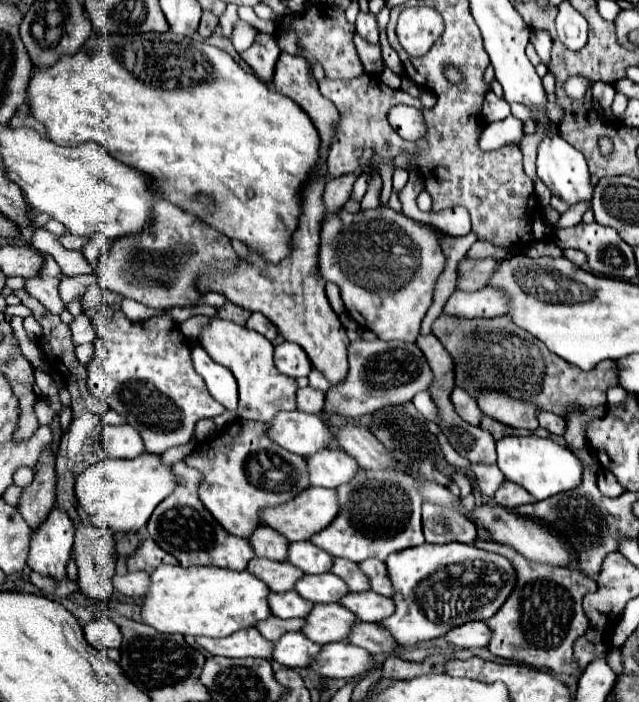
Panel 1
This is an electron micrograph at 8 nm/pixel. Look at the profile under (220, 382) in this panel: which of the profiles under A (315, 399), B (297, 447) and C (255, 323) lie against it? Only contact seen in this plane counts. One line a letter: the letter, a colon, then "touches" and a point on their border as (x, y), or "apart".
A: apart
B: apart
C: apart

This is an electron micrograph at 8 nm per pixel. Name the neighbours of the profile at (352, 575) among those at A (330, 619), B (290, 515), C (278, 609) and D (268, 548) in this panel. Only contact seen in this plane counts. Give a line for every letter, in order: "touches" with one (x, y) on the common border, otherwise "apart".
A: apart
B: apart
C: apart
D: apart

